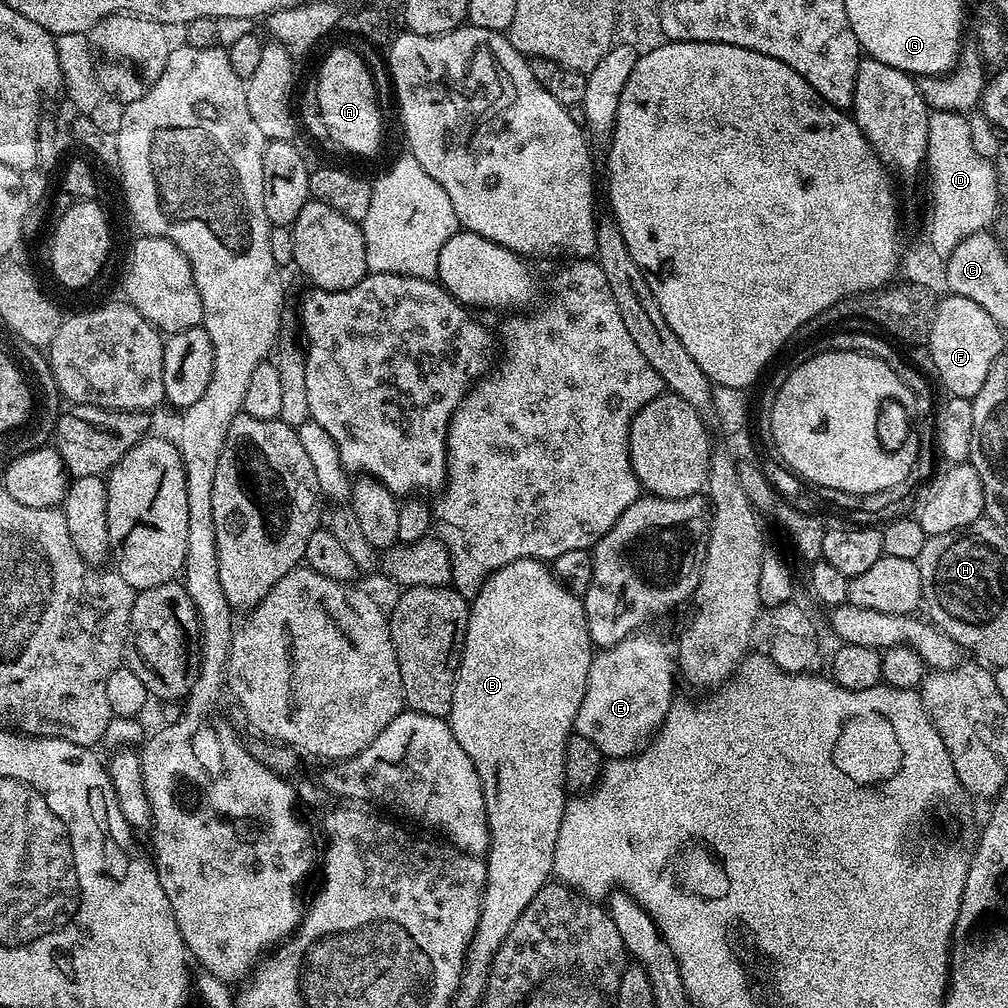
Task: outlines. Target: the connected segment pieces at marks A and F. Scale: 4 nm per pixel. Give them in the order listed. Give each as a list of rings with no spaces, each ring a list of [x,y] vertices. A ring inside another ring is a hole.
[[[351,47],[336,48],[321,62],[320,73],[314,77],[314,83],[328,140],[356,156],[374,155],[384,136],[386,116],[379,108],[376,83],[367,62]]]
[[[945,295],[937,303],[936,313],[930,326],[930,334],[926,341],[926,349],[932,355],[932,364],[944,383],[948,396],[961,396],[967,400],[982,390],[982,382],[986,382],[986,374],[990,374],[990,366],[1001,359],[1004,348],[1005,329],[978,302],[970,302],[970,298]]]

